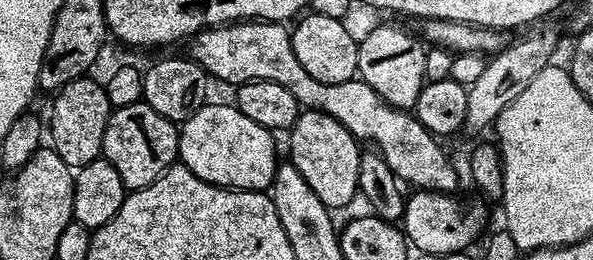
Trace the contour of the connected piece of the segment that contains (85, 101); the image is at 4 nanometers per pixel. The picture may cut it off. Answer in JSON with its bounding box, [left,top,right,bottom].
[49,76,113,168]

